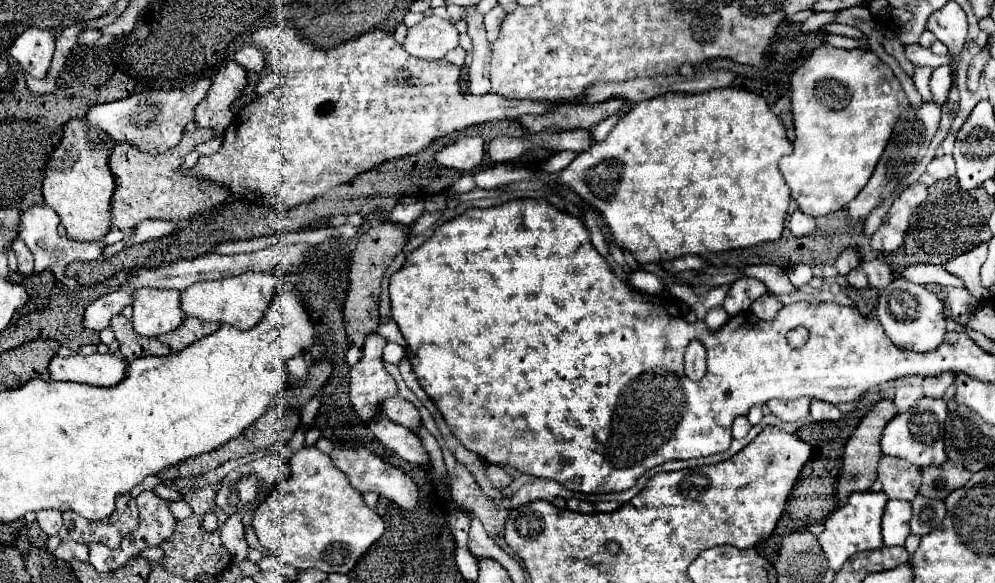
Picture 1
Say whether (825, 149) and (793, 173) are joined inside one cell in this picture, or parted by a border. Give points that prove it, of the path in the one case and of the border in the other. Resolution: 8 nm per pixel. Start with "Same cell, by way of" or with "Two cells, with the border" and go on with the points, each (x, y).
Same cell, by way of (809, 162)

